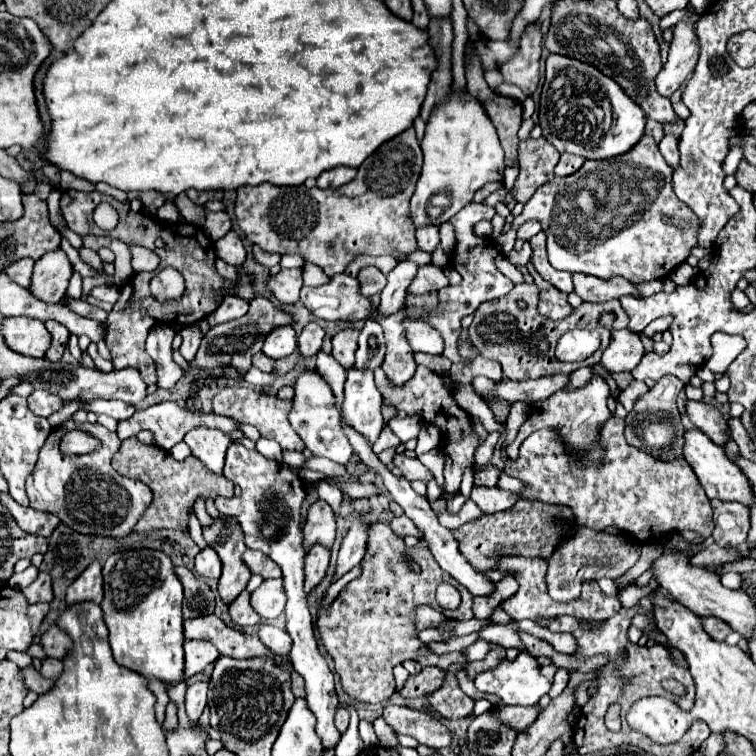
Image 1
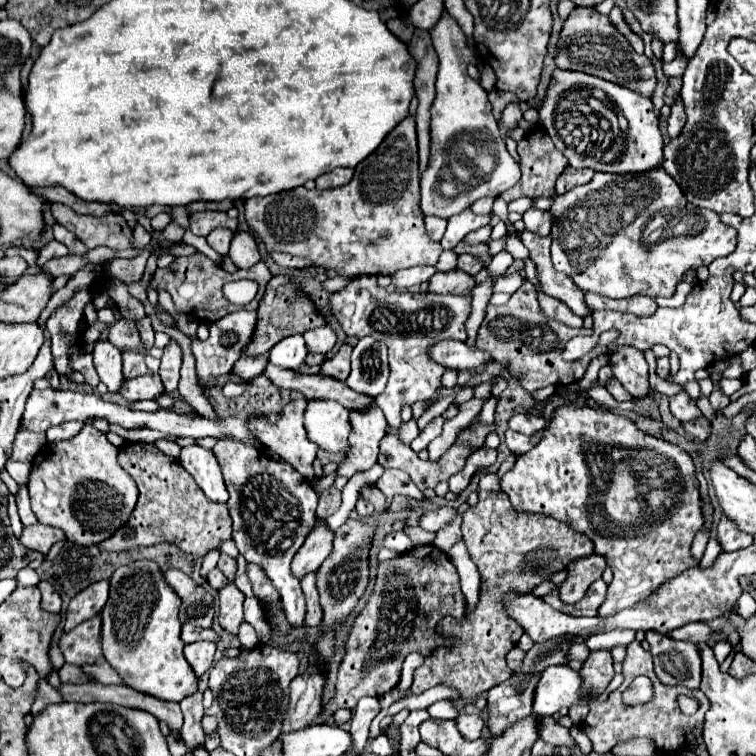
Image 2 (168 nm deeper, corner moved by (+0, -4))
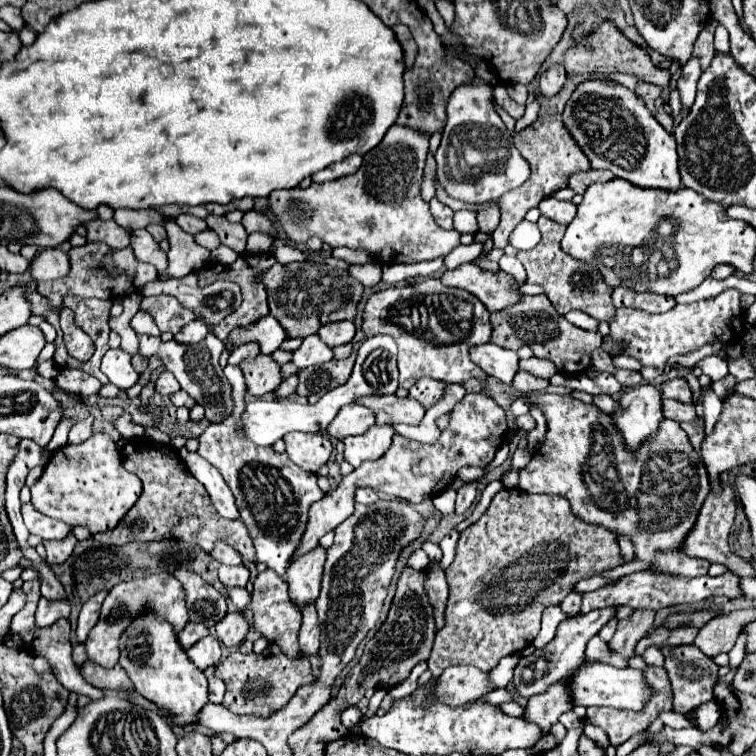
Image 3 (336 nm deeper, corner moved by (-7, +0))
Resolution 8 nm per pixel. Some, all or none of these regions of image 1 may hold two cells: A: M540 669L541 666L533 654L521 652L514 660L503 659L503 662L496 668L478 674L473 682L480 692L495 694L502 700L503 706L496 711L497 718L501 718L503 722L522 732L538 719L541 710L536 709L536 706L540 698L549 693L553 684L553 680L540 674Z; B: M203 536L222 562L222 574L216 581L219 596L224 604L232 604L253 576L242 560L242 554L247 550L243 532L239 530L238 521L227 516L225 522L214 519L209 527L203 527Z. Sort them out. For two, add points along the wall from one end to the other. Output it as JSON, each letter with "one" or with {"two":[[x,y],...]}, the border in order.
{"A":{"two":[[503,705],[516,704],[535,707]]},"B":"one"}

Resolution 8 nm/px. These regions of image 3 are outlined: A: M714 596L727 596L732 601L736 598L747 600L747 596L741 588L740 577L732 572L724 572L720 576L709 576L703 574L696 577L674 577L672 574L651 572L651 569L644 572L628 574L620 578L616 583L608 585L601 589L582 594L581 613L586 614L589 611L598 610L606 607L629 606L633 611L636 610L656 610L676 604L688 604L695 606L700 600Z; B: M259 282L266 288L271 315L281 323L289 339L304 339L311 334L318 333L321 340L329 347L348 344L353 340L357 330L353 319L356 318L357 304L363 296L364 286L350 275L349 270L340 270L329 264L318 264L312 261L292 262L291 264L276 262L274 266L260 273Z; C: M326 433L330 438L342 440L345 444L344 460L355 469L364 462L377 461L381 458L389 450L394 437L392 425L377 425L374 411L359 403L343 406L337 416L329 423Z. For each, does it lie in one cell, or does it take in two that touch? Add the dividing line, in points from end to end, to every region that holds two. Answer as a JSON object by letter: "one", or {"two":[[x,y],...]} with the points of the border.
{"A":"one","B":{"two":[[352,321],[350,319],[343,319],[325,323],[318,332]]},"C":{"two":[[375,422],[363,433],[348,435],[342,440]]}}

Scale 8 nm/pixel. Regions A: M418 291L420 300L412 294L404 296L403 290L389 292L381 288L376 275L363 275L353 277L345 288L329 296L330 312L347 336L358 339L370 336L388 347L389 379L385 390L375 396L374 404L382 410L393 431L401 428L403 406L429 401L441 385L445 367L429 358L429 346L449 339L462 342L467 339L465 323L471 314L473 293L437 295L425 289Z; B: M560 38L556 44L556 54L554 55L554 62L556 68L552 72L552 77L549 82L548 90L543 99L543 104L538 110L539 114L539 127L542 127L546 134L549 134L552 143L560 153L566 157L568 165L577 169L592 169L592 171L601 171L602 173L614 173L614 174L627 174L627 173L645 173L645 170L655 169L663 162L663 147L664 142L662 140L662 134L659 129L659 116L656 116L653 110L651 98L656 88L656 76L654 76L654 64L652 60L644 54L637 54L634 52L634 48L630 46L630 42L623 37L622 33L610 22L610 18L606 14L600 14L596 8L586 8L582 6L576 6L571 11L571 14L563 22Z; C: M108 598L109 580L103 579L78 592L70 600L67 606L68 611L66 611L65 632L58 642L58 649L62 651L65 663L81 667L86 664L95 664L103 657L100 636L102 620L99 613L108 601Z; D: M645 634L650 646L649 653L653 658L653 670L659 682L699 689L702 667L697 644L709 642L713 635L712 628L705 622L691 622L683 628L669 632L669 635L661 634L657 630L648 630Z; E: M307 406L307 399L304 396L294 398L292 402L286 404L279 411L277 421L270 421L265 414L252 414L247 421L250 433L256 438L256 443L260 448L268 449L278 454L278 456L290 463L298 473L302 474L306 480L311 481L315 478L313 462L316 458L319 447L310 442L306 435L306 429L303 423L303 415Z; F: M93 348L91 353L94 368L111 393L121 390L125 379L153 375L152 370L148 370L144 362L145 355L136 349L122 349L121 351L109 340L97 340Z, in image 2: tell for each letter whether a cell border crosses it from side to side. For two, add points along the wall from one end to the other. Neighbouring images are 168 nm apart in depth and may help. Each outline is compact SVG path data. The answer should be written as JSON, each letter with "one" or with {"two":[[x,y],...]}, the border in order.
{"A":"one","B":{"two":[[557,67],[591,73],[610,82],[614,81],[624,87],[633,89],[650,99]]},"C":{"two":[[98,615],[96,614],[78,623],[72,629],[65,631]]},"D":{"two":[[668,635],[675,639],[691,641],[696,645]]},"E":"one","F":{"two":[[121,351],[121,373],[124,379]]}}

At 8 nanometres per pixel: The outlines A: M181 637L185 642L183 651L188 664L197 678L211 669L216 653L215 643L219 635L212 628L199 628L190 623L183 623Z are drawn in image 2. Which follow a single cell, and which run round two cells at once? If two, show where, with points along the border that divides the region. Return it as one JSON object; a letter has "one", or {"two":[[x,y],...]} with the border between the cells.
{"A":{"two":[[214,643],[207,640],[198,640],[185,644]]}}

